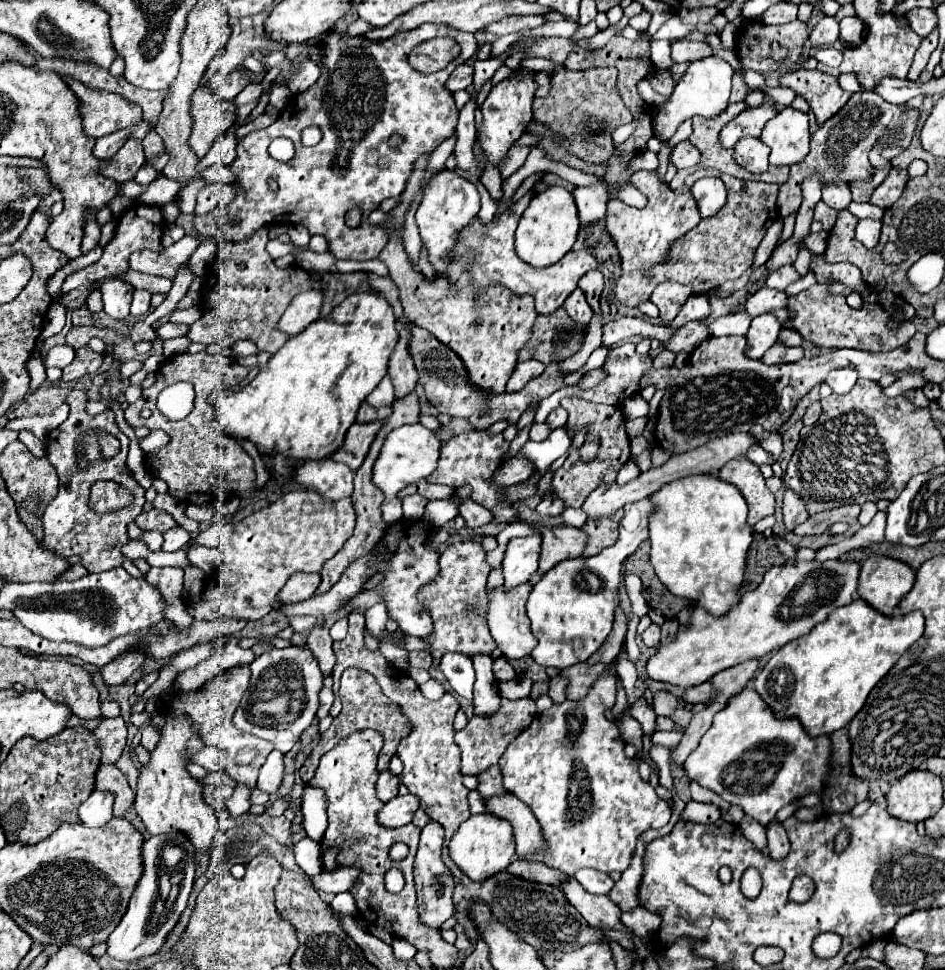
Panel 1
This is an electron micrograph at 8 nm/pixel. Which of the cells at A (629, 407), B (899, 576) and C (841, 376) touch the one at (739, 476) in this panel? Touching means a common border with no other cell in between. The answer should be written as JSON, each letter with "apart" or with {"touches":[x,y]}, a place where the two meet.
{"A":"apart","B":"apart","C":"apart"}

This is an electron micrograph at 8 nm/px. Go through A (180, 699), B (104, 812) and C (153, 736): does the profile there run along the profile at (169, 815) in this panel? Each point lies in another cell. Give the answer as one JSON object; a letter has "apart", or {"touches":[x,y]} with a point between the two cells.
{"A":{"touches":[190,723]},"B":"apart","C":{"touches":[157,743]}}

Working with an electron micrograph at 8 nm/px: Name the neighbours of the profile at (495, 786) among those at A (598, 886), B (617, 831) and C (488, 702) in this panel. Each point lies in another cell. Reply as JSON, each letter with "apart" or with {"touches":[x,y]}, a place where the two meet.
{"A":"apart","B":{"touches":[502,778]},"C":"apart"}

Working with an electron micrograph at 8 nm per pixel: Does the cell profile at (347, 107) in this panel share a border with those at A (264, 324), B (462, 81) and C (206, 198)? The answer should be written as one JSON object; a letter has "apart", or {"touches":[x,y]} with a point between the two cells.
{"A":{"touches":[236,242]},"B":{"touches":[449,76]},"C":{"touches":[221,204]}}

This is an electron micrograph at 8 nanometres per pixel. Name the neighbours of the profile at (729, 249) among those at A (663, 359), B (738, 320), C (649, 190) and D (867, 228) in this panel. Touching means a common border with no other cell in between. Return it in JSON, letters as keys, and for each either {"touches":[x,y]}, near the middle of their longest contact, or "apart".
{"A":"apart","B":"apart","C":{"touches":[666,254]},"D":"apart"}

